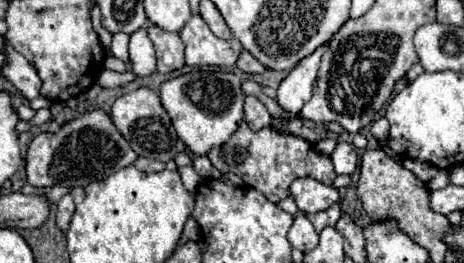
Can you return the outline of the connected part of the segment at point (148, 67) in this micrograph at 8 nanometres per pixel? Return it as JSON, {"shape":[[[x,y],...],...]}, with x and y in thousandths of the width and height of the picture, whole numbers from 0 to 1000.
{"shape":[[[300,106],[295,122],[282,129],[278,205],[282,205],[282,236],[287,236],[287,274],[295,289],[317,289],[317,281],[334,274],[330,160],[321,152],[321,129],[313,106]]]}

